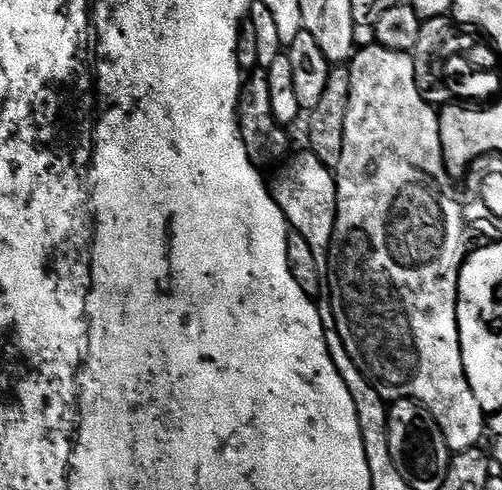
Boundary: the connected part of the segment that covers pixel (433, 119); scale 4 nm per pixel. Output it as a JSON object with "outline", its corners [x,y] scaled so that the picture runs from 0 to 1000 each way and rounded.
{"outline":[[[735,90],[733,96],[711,100],[701,114],[701,124],[693,135],[697,147],[697,212],[689,220],[689,280],[681,286],[681,327],[665,343],[669,359],[669,447],[665,449],[665,473],[657,490],[657,506],[653,508],[653,539],[649,545],[649,608],[659,616],[665,629],[665,653],[675,682],[681,686],[681,702],[689,702],[689,718],[697,718],[697,735],[705,735],[705,743],[713,743],[713,751],[721,759],[721,767],[729,767],[729,776],[737,776],[737,784],[757,798],[761,810],[769,816],[787,816],[793,812],[823,812],[833,824],[841,824],[857,841],[857,849],[865,849],[865,857],[873,865],[873,873],[880,882],[880,890],[888,898],[894,918],[906,922],[910,918],[944,918],[958,908],[956,892],[962,896],[968,886],[968,847],[964,835],[952,824],[952,814],[944,808],[944,800],[936,800],[936,784],[928,776],[928,759],[920,743],[920,710],[916,708],[916,680],[912,678],[912,635],[908,633],[906,594],[908,567],[912,565],[912,547],[916,543],[916,518],[924,518],[920,506],[920,449],[924,447],[924,422],[918,406],[908,406],[910,373],[892,357],[892,345],[884,333],[884,312],[880,310],[880,278],[876,276],[876,237],[871,218],[863,210],[853,208],[833,188],[833,171],[825,163],[825,122],[819,108],[803,110],[801,106],[785,106],[777,98],[761,98],[747,90]]]}

